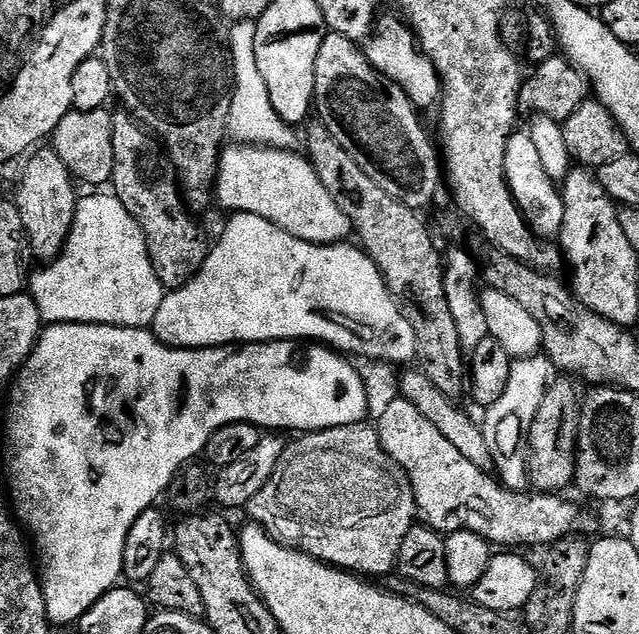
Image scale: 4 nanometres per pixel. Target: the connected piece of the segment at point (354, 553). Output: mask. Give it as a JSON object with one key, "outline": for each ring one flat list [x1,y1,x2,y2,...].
{"outline":[[364,422,353,426,326,428,320,432,308,432,292,439,295,441,292,444,290,441,284,447,281,458,277,458,277,470,273,470,273,478,269,478,269,482,265,482,265,486,261,486,257,498,253,498,247,504,245,512,246,515,251,515,248,517,254,523,260,524,274,540,279,541,280,544,286,544,288,548,298,548,300,552,307,552,310,556,314,556,315,559,321,560,325,564,344,569,352,574,358,574,363,578,375,578,371,576,386,578,396,571,401,542,405,542,405,534,409,534,409,530,416,527,417,509,409,474,394,458,387,454,379,441,378,431,372,425,370,428,369,425,370,423]]}

